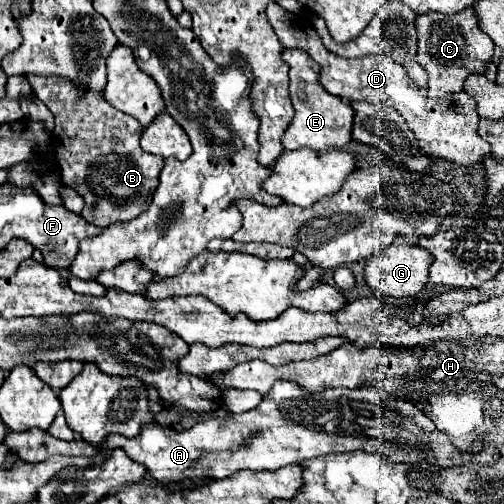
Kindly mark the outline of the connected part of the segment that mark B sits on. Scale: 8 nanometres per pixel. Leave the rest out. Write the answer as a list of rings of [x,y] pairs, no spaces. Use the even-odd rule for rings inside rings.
[[[32,74],[27,75],[27,79],[33,94],[49,110],[57,110],[53,112],[55,130],[51,144],[65,184],[85,200],[81,216],[97,226],[109,226],[113,222],[129,222],[145,212],[159,186],[163,158],[139,146],[143,126],[135,118],[113,110],[105,98],[93,98],[93,94],[81,98],[77,86],[68,79],[61,82],[57,77]]]

